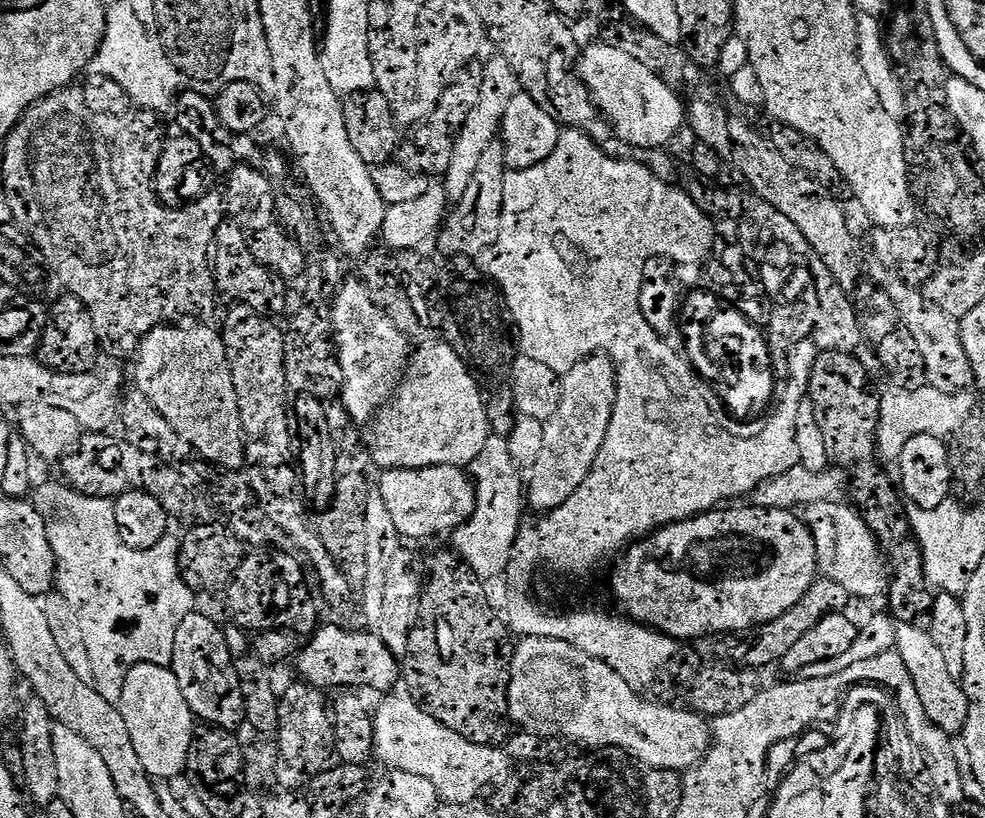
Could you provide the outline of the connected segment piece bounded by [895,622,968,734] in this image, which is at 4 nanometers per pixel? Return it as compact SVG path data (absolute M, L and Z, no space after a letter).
M900 622L897 626L898 638L895 651L906 662L906 670L910 670L910 678L914 678L914 686L922 698L922 706L926 706L926 714L930 722L934 722L941 733L963 733L964 723L968 717L968 696L961 683L948 674L941 652L934 646L931 634L923 627L915 628L912 624Z

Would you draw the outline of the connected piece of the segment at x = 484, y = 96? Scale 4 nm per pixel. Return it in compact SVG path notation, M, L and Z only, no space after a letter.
M504 54L495 55L489 61L485 61L481 97L478 98L477 105L470 110L466 122L455 138L454 154L442 184L447 191L448 201L452 204L459 204L471 191L472 182L477 176L478 168L488 158L488 150L495 138L497 140L501 133L510 99L521 91L521 83L518 81L507 57Z

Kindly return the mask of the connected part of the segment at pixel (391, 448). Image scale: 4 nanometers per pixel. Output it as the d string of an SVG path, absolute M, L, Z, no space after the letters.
M439 342L424 344L411 353L394 395L375 413L371 421L374 426L374 450L370 455L371 463L376 468L425 468L435 464L467 466L482 450L490 435L486 396L473 369L466 360L464 365L463 358L456 350L451 344Z

